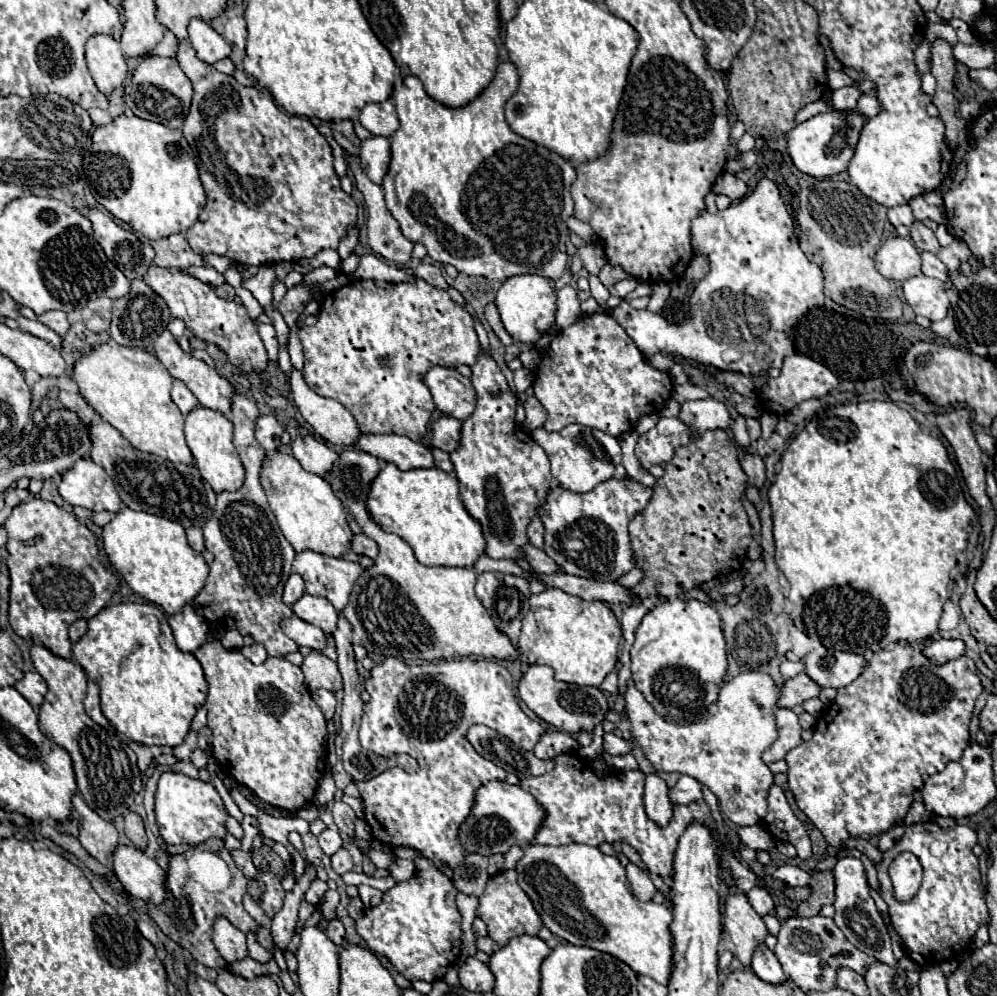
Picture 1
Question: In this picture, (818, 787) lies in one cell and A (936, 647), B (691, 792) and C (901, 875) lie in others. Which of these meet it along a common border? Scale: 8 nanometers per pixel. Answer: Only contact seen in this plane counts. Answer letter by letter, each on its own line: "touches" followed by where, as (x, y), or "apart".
A: touches (942, 662)
B: apart
C: apart

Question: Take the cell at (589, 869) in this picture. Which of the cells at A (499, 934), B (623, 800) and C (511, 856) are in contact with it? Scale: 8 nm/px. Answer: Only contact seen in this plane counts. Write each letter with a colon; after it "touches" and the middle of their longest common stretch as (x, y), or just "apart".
A: touches (528, 897)
B: touches (566, 844)
C: touches (519, 859)

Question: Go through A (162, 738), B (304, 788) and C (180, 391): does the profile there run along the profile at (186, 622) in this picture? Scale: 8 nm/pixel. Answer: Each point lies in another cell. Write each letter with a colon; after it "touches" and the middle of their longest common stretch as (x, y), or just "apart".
A: touches (174, 639)
B: touches (200, 646)
C: apart

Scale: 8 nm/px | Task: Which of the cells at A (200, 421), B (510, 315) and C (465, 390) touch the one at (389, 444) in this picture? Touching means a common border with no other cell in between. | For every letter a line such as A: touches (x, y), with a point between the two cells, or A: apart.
A: apart
B: apart
C: apart

